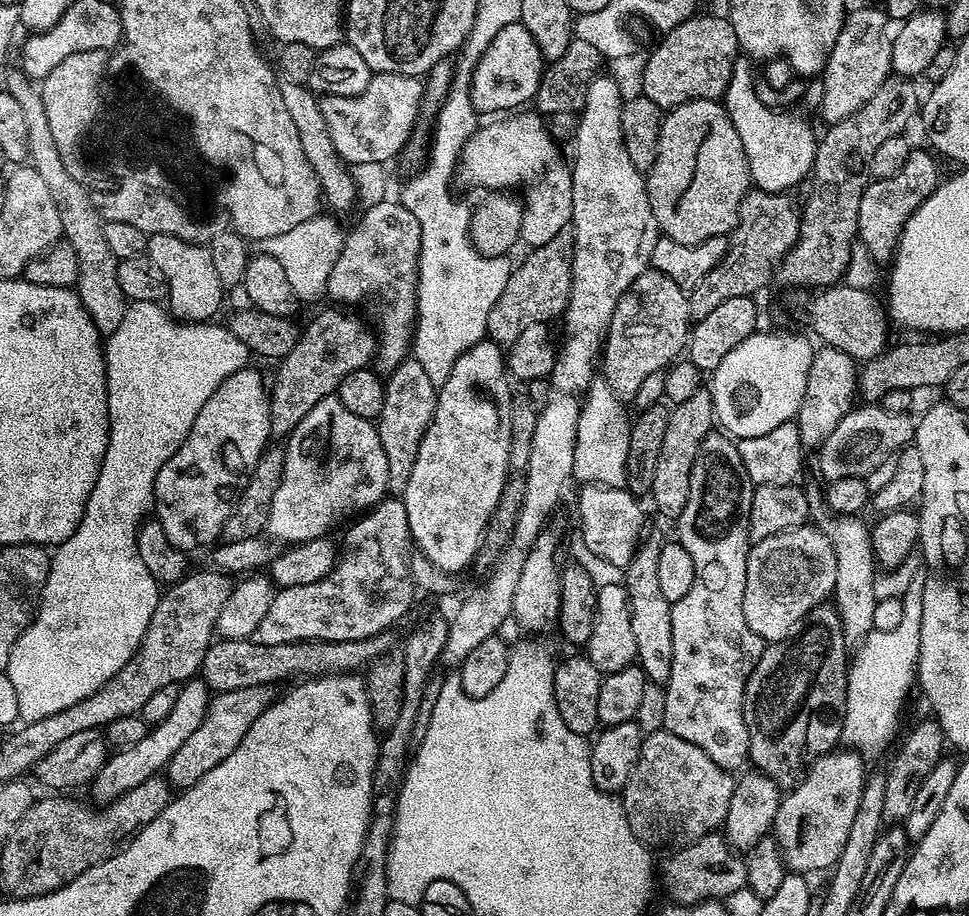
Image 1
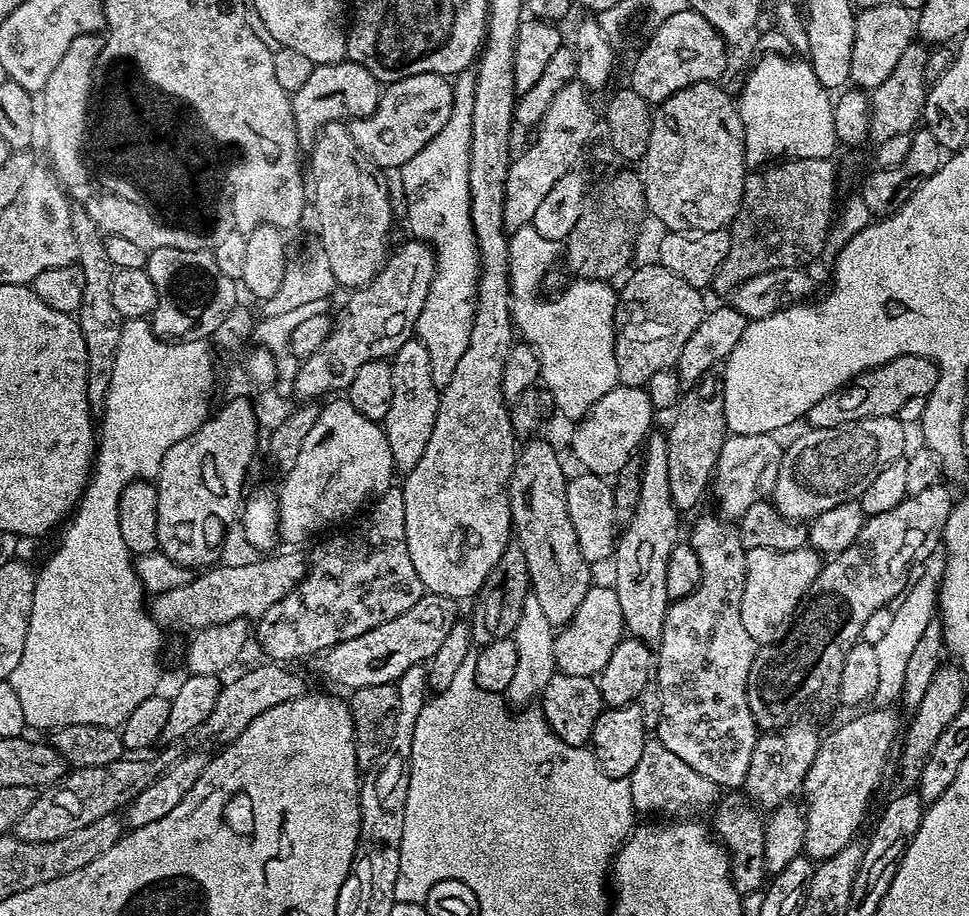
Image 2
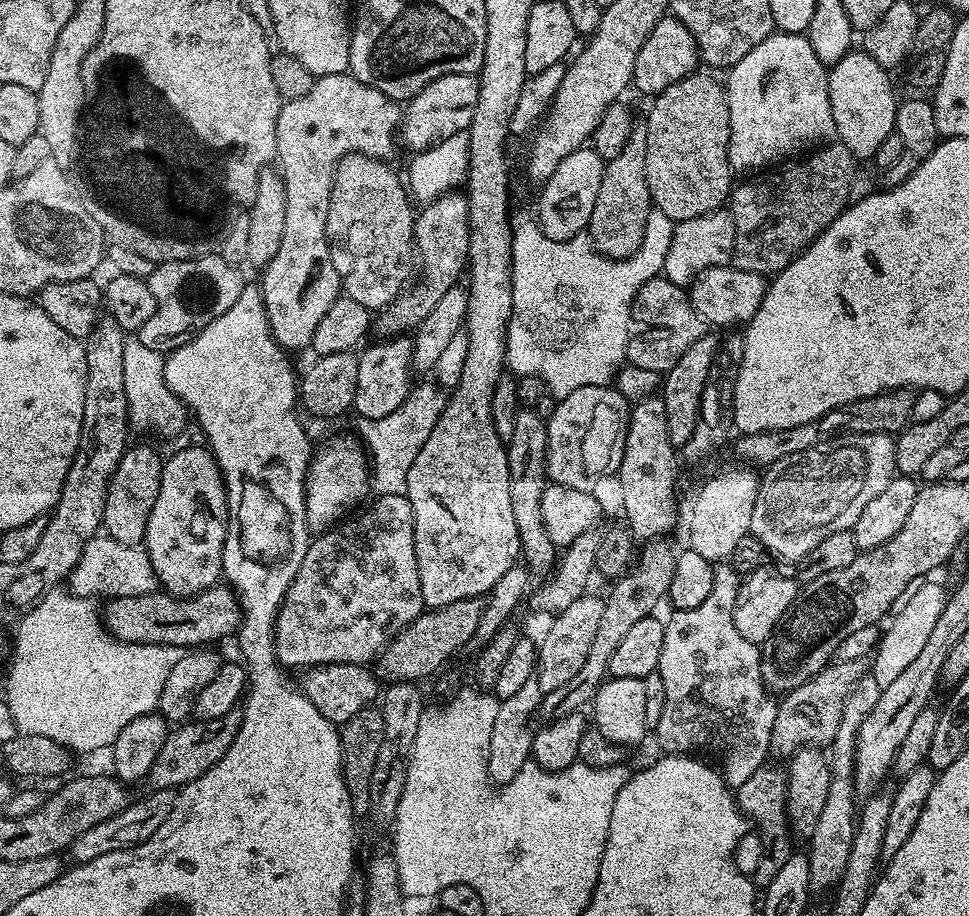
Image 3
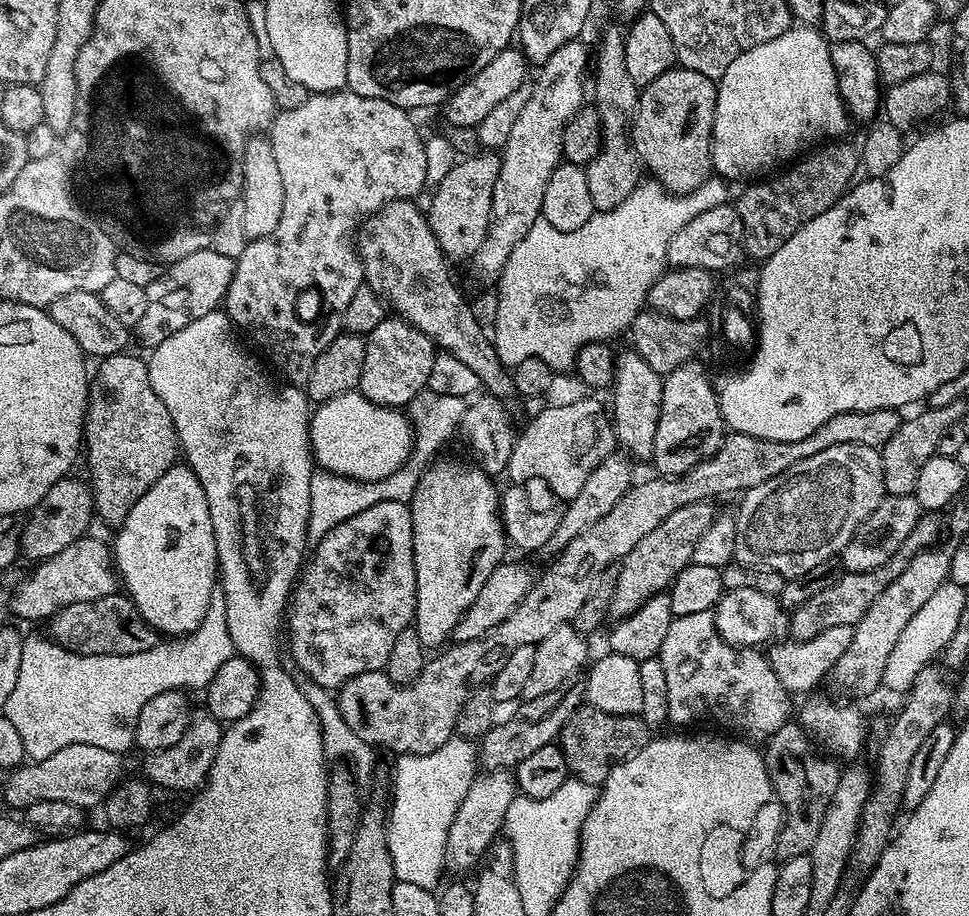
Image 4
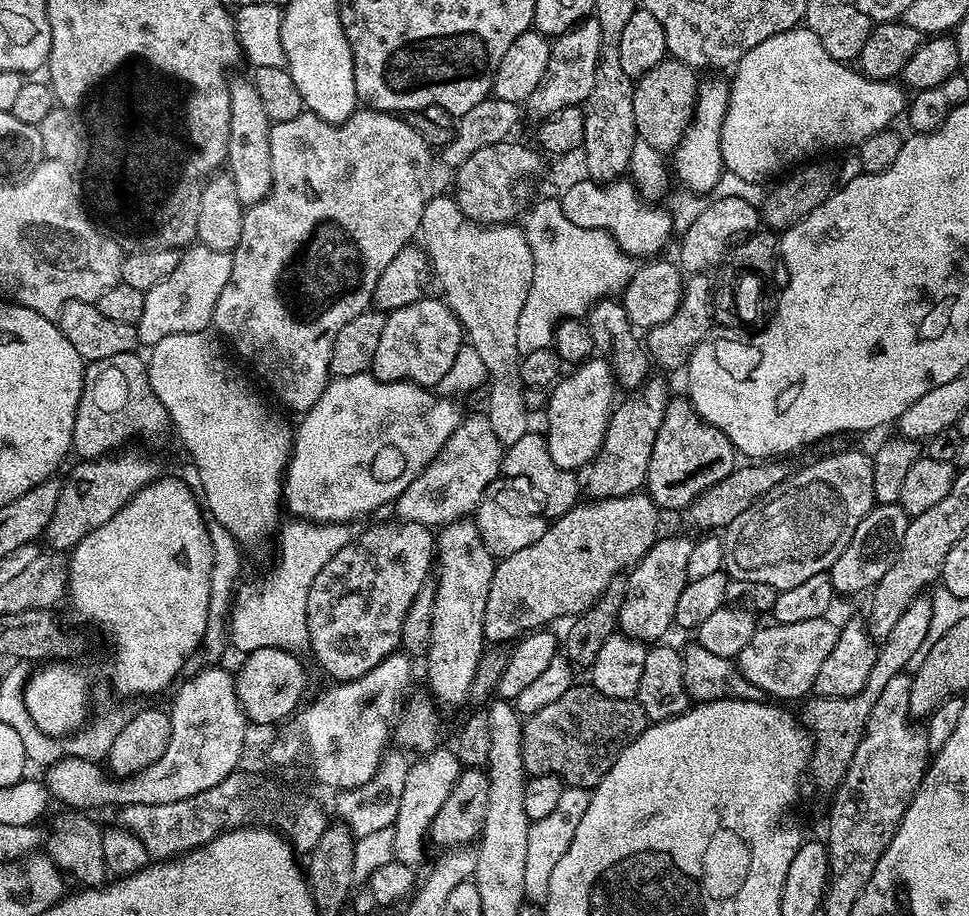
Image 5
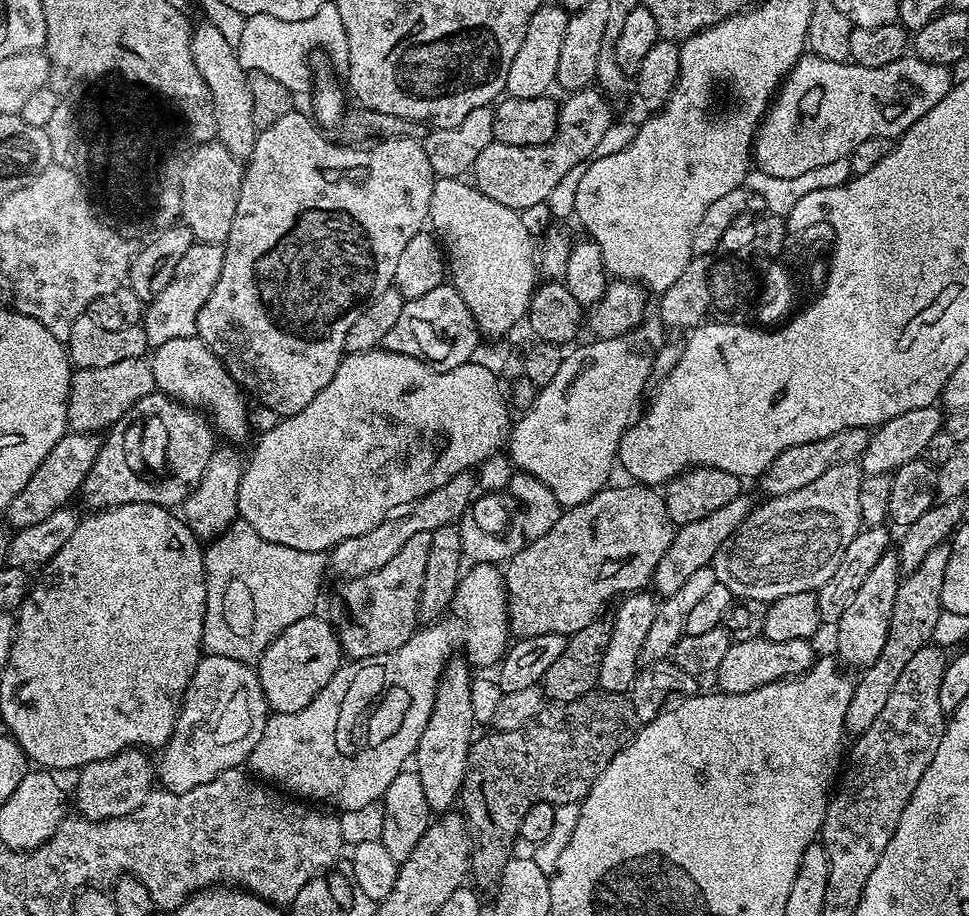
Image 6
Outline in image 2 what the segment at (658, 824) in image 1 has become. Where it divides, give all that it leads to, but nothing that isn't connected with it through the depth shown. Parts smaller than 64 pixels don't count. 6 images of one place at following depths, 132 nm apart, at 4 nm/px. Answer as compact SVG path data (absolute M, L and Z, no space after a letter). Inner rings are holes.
M655 738L645 739L642 746L642 758L638 766L634 766L630 782L632 807L637 813L661 812L664 818L692 818L696 812L704 812L713 807L718 800L718 789L710 778L702 778L694 766L686 766L678 754L666 750L662 742Z

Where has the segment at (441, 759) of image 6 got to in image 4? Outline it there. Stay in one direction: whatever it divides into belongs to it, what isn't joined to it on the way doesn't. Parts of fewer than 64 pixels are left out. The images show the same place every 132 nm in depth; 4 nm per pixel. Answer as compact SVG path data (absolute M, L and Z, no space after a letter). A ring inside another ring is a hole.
M437 459L425 468L410 501L416 575L416 614L414 627L425 649L440 650L452 640L452 631L462 614L478 598L478 590L505 559L506 533L493 477L475 463Z

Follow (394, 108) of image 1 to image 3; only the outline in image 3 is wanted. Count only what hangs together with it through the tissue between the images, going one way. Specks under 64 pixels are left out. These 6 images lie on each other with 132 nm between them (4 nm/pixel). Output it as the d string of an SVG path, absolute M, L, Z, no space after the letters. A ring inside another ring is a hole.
M446 74L434 82L430 82L422 91L411 100L407 101L406 107L402 112L402 144L409 148L409 153L425 152L438 142L446 142L459 132L467 132L470 122L474 118L474 106L478 106L478 90L480 82L476 76L467 76L466 74Z

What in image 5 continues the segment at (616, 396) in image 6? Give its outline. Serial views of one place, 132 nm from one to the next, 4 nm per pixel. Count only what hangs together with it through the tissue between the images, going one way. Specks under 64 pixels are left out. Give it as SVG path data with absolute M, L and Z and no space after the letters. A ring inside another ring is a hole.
M589 358L583 364L575 365L569 372L572 373L569 376L567 373L551 389L546 407L546 439L554 466L580 470L592 463L599 453L607 432L608 420L618 400L618 385L616 375L603 358Z

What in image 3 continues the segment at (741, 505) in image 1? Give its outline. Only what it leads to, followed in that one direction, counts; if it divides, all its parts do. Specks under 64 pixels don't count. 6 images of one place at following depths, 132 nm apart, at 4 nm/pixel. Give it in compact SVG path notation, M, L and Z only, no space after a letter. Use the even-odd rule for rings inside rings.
M720 562L713 567L714 586L710 586L710 595L706 597L706 602L702 602L702 606L685 612L676 610L671 613L672 617L667 617L658 669L666 690L666 702L662 718L654 725L654 736L660 739L665 753L699 754L711 758L718 765L724 781L733 789L738 789L742 782L749 780L754 770L765 767L767 760L764 759L772 748L777 701L764 685L760 648L742 638L742 634L738 634L738 626L734 626L734 610L740 599L742 576L730 565Z

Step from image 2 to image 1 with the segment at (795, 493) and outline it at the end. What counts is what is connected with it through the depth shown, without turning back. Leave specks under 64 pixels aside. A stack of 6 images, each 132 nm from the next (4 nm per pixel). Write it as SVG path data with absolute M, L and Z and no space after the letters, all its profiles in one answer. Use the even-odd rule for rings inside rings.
M883 406L853 407L852 411L846 414L846 418L842 418L842 422L834 426L834 434L830 434L821 442L820 447L815 449L816 468L820 471L821 478L824 482L851 476L867 478L874 466L915 441L917 421L910 417L908 412L887 412Z

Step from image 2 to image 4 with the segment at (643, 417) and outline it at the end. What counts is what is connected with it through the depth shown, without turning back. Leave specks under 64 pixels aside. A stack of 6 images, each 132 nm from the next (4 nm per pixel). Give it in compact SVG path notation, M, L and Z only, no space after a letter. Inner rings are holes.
M596 400L553 403L525 424L510 450L506 476L512 480L541 480L562 502L575 498L591 471L618 448L609 409Z

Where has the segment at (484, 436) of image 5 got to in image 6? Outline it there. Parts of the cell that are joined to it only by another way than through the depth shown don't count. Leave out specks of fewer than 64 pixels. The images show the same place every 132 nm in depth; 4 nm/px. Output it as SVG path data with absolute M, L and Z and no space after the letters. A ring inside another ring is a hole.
M471 471L462 472L450 478L446 486L418 498L414 502L406 502L402 506L394 506L390 514L374 530L366 530L366 534L358 534L358 538L346 538L337 548L331 549L330 568L337 572L340 578L351 578L354 576L365 576L368 572L380 570L414 538L414 534L423 532L433 532L438 530L438 526L456 524L460 517L464 515L468 505L473 503L472 491L477 491L477 477Z

